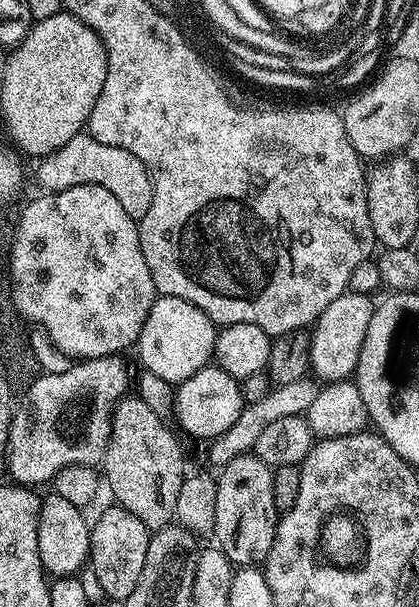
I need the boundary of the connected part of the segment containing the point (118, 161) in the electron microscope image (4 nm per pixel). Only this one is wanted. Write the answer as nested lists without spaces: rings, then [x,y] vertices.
[[[82,132],[67,140],[63,148],[46,154],[36,163],[37,182],[42,186],[42,191],[49,194],[58,194],[67,188],[80,186],[98,186],[107,188],[119,204],[123,204],[123,212],[127,216],[140,219],[147,216],[147,208],[151,208],[153,185],[151,176],[139,160],[139,156],[131,156],[131,152],[123,152],[123,148],[111,148],[111,144],[99,144],[99,140],[92,138],[88,132]]]

